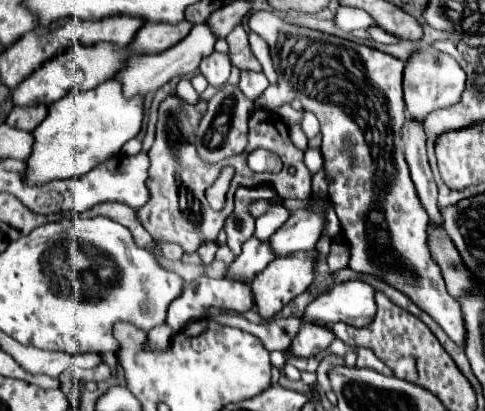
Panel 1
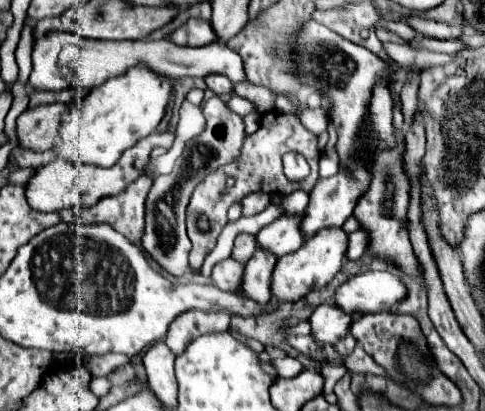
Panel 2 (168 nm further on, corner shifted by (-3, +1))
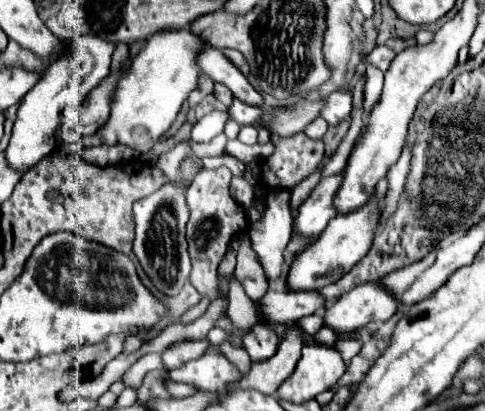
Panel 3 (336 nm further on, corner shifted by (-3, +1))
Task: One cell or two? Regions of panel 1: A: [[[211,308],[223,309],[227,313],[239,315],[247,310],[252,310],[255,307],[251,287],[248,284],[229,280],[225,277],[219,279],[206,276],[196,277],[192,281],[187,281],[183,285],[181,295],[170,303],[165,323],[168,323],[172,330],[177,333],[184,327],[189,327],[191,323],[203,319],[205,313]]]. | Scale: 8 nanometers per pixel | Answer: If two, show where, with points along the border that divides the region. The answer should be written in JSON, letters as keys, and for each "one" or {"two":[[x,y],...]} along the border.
{"A":"one"}

